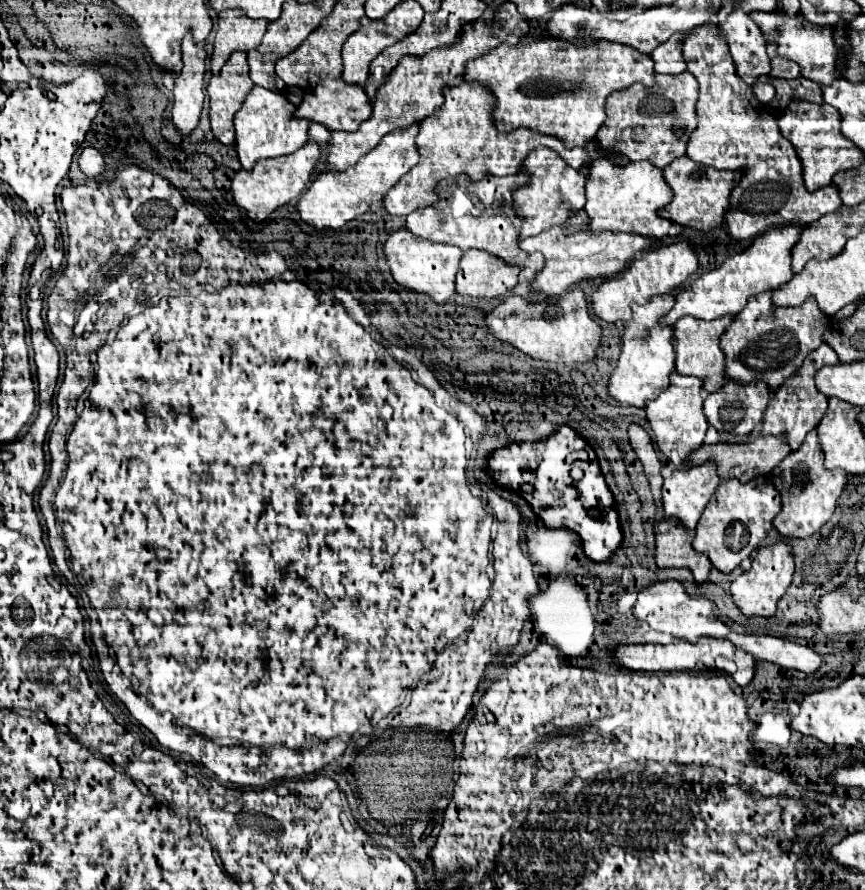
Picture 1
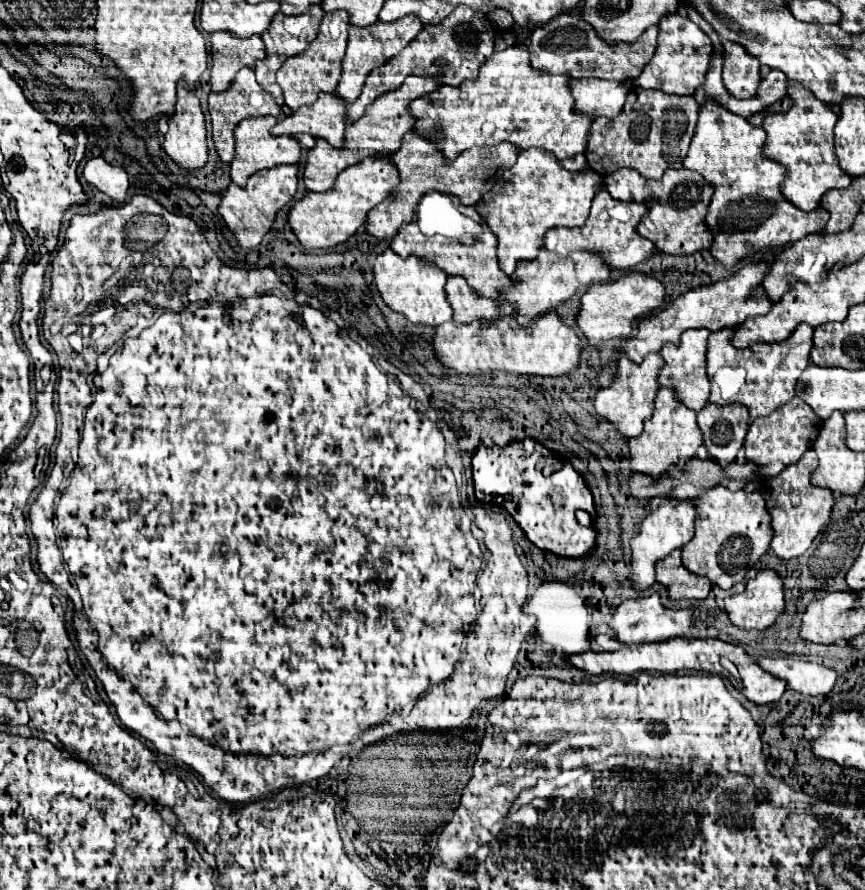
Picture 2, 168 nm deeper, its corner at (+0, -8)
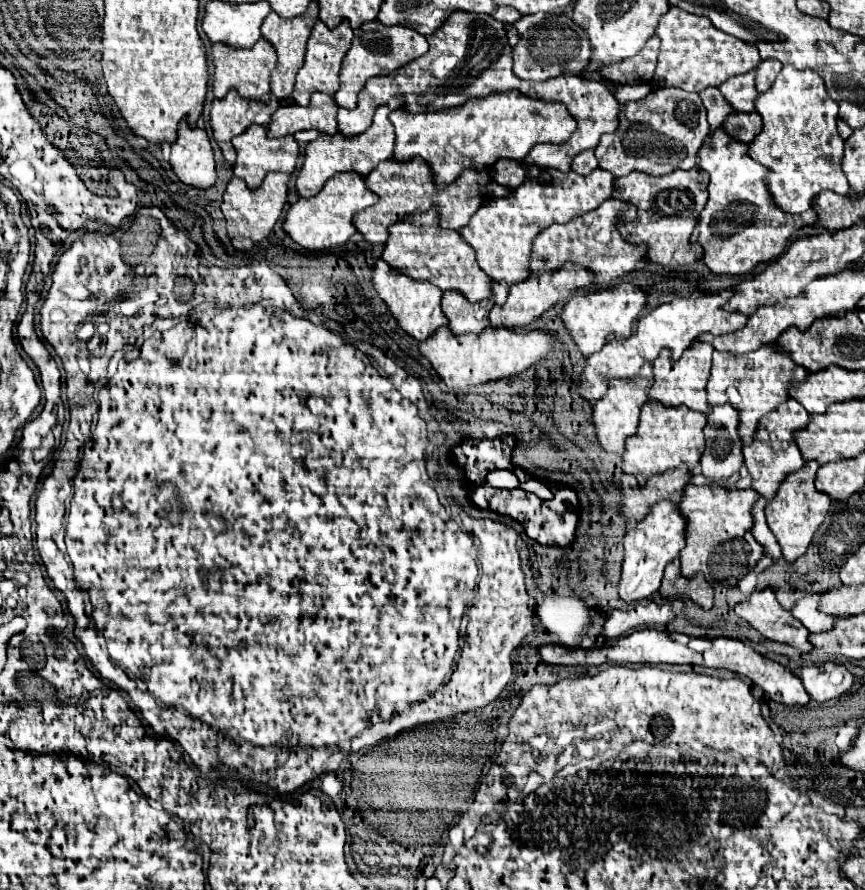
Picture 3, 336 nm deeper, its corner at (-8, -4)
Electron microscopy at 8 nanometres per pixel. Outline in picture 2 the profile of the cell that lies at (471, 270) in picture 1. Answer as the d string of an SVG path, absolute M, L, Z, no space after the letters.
M448 277L446 297L454 309L456 323L472 323L472 321L494 321L500 315L514 313L514 305L508 301L478 297L462 277Z

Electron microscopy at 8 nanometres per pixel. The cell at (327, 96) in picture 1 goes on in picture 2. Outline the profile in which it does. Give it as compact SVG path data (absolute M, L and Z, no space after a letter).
M322 93L316 103L304 105L302 109L294 111L292 115L288 115L284 121L280 119L280 121L272 127L272 135L310 133L312 137L322 137L322 139L326 139L330 145L338 147L338 145L344 145L346 125L348 125L348 119L346 119L346 101L342 101L342 97L338 97L336 93Z

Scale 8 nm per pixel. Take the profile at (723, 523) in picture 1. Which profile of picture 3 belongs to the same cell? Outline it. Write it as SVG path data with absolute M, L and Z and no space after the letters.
M692 485L682 489L682 501L678 503L680 513L686 517L686 547L680 553L680 567L684 577L702 573L708 583L722 583L734 587L754 565L762 559L764 549L756 539L744 539L744 533L752 527L752 505L758 493L754 489L738 491L716 485Z

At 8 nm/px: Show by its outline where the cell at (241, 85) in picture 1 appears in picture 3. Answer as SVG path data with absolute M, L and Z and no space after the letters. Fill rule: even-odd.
M232 89L218 103L212 102L212 111L210 111L212 135L218 143L218 147L222 149L228 165L234 165L234 161L236 161L236 151L232 147L232 137L244 133L250 125L268 125L271 121L271 115L280 107L279 100L269 94L264 100L252 100L259 103L254 103L254 101L242 103L238 93ZM232 105L234 105L234 109L230 111L228 107Z

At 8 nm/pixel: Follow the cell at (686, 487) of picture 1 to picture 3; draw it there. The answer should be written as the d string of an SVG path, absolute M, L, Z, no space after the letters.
M660 501L652 505L650 513L624 535L624 561L618 583L618 595L626 605L644 601L660 589L664 567L670 561L674 561L686 545L684 531L686 531L686 521L680 515L678 507L672 501Z

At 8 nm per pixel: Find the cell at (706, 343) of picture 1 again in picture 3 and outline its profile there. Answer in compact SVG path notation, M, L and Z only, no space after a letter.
M694 341L690 345L690 349L686 349L686 353L678 361L670 361L670 359L666 359L666 355L658 357L654 361L654 365L652 365L654 383L650 387L650 399L658 401L658 403L662 403L666 407L686 405L688 409L706 413L706 409L708 409L708 405L706 405L706 381L708 381L708 375L710 375L712 351L714 349L712 349L710 343Z

